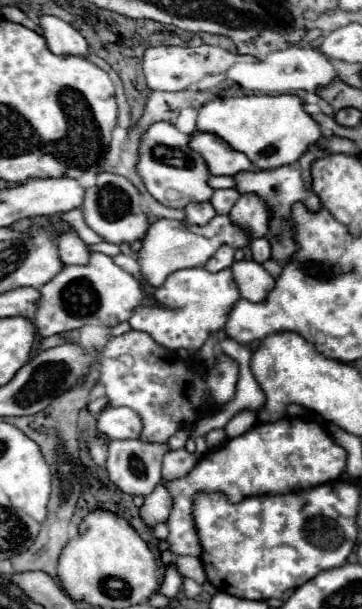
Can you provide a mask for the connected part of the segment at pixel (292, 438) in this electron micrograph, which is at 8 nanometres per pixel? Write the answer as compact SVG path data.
M280 418L276 422L258 422L246 434L226 440L218 450L210 450L184 476L162 484L168 488L174 506L166 526L170 530L166 542L176 556L200 556L200 542L192 522L194 492L224 492L230 502L240 502L246 496L284 494L288 490L306 490L324 482L338 480L346 468L346 450L338 446L326 430L314 420Z

